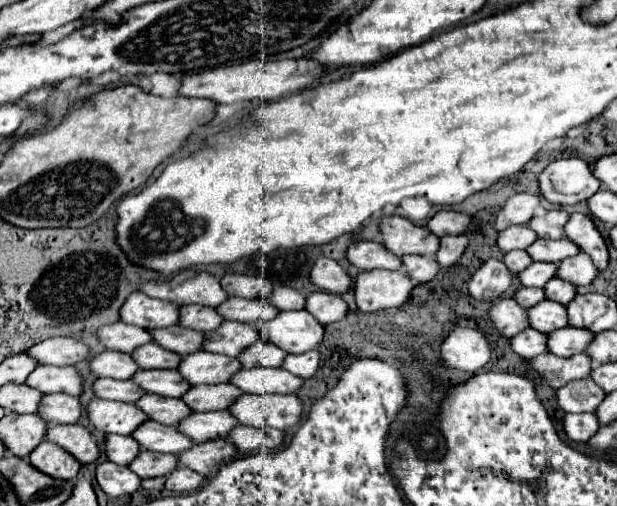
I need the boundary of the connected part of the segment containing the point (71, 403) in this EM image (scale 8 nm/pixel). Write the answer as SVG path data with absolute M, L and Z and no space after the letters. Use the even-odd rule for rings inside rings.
M53 393L53 395L43 395L41 405L37 407L37 415L41 415L47 425L65 425L65 423L75 423L81 415L81 403L77 397L65 395L65 393Z

